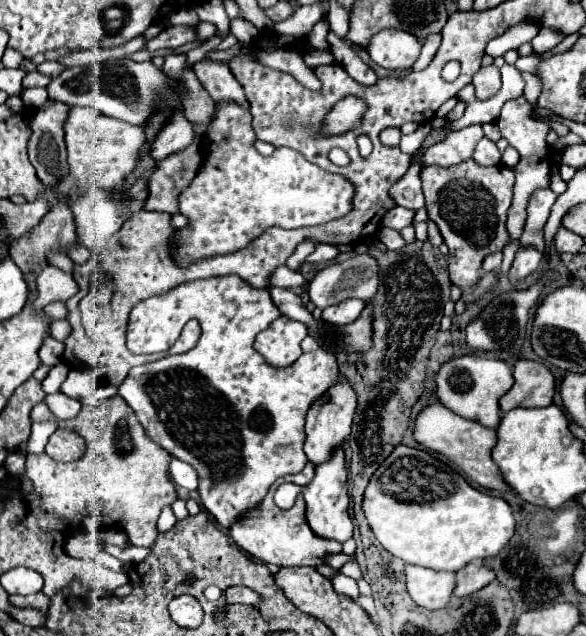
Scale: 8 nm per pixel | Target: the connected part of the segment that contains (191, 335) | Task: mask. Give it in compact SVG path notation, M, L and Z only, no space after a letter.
M190 320L184 326L178 340L174 344L172 350L168 350L168 354L182 354L190 348L196 346L201 336L201 328L197 320Z

